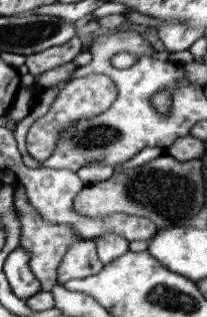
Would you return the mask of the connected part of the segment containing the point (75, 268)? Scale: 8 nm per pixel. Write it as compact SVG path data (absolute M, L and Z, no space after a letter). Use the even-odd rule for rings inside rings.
M92 240L76 242L58 268L58 282L66 284L72 278L86 278L96 274L100 268L104 268L104 264L96 254L96 244Z

